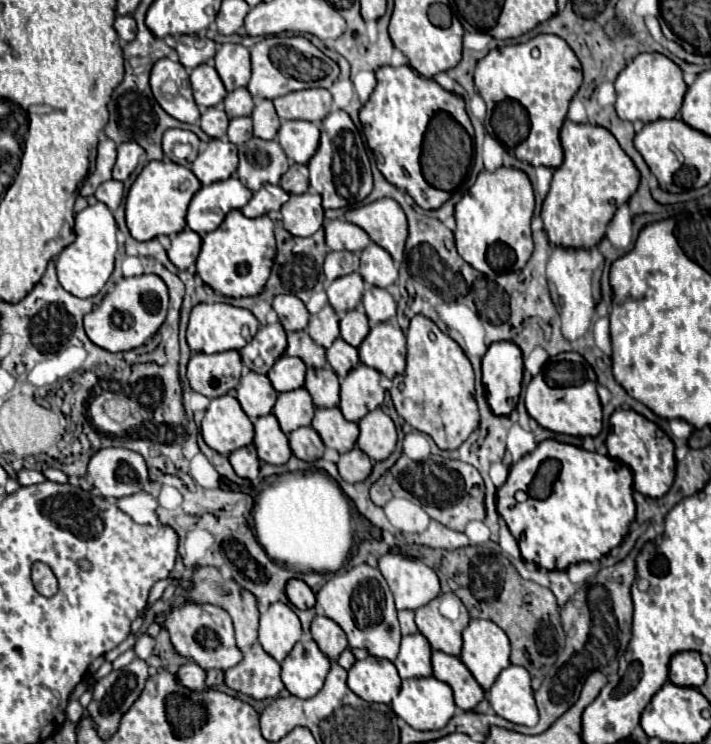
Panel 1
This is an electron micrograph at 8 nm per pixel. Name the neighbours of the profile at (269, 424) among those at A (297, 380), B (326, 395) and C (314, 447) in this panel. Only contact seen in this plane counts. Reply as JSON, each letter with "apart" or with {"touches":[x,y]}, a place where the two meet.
{"A":"apart","B":"apart","C":{"touches":[289,444]}}

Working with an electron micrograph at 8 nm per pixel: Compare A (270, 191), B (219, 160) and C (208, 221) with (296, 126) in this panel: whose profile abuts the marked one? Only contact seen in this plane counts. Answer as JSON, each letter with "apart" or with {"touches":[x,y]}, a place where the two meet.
{"A":"apart","B":"apart","C":"apart"}

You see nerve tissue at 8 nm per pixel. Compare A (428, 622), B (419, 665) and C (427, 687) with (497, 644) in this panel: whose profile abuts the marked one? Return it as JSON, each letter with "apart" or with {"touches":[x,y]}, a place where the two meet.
{"A":{"touches":[462,637]},"B":"apart","C":"apart"}

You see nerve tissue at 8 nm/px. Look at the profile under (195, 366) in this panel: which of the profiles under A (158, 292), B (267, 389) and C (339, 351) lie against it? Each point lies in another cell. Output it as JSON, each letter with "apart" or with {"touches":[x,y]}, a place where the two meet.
{"A":"apart","B":{"touches":[239,382]},"C":"apart"}

